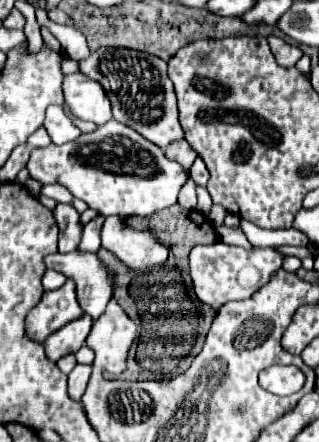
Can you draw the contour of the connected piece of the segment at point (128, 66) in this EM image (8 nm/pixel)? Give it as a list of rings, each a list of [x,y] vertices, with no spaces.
[[[99,47],[91,51],[87,59],[81,59],[77,63],[83,75],[101,83],[101,87],[107,91],[107,97],[113,105],[113,117],[117,121],[139,131],[145,135],[145,139],[151,139],[161,149],[165,149],[167,143],[183,137],[183,129],[177,119],[175,87],[167,75],[167,61],[145,51],[125,47]]]

